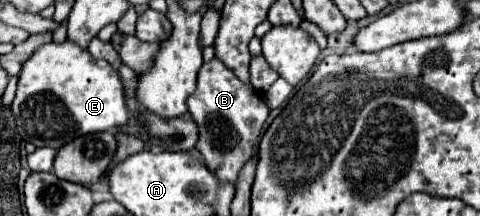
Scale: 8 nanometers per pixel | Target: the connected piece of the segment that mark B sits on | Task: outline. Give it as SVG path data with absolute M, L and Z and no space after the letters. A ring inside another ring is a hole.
M212 58L210 62L206 62L202 66L202 70L198 74L198 88L188 98L186 106L188 106L188 112L192 114L192 118L198 126L200 138L196 142L196 150L202 154L206 168L218 178L218 182L228 182L228 184L236 186L238 174L244 168L244 164L252 158L254 146L256 146L256 142L260 140L260 134L262 134L262 126L264 126L264 122L270 114L262 96L254 94L254 88L250 84L242 82L240 78L236 78L236 74L230 68L226 68L218 58Z

